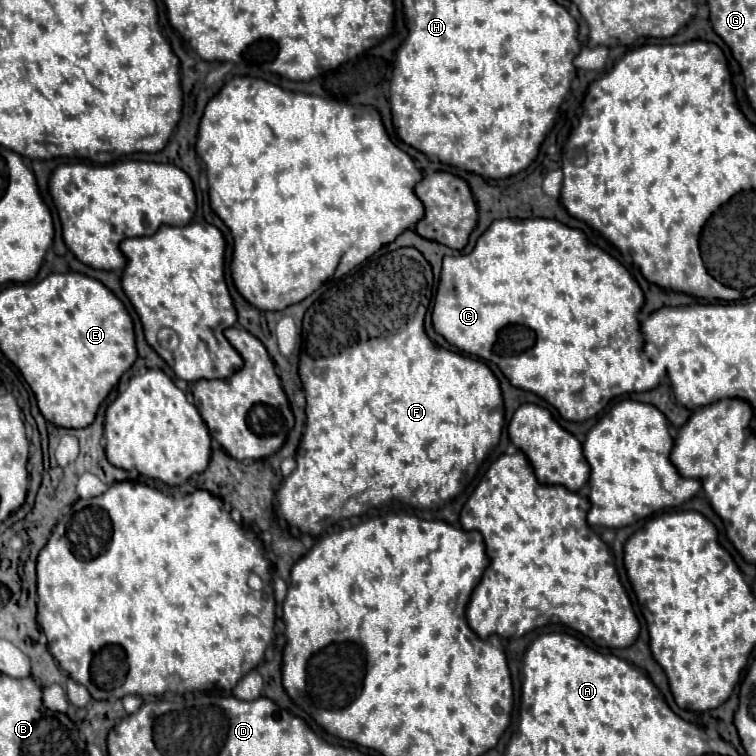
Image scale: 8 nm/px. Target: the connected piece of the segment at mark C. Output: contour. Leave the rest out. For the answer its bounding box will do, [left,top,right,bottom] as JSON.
[432,219,666,421]

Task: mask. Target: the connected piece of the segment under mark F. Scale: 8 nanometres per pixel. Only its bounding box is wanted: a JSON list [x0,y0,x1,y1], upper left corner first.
[276,247,504,539]

